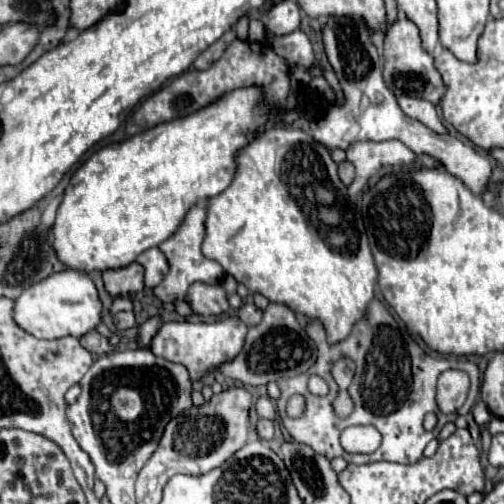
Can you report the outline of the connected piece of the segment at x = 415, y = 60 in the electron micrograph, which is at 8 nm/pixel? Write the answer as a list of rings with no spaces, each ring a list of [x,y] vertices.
[[[399,15],[399,19],[387,27],[385,41],[383,41],[383,57],[385,57],[385,67],[383,67],[383,77],[387,87],[395,95],[411,95],[419,99],[427,99],[433,105],[439,105],[443,95],[445,95],[445,83],[435,67],[435,59],[431,53],[427,53],[421,45],[421,35],[415,23],[411,23],[405,15]]]

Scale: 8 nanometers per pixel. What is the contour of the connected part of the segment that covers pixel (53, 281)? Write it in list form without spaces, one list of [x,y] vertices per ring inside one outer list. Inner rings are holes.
[[[67,269],[57,275],[49,275],[49,279],[41,279],[41,283],[35,283],[33,287],[27,287],[13,301],[13,319],[23,331],[37,339],[59,339],[67,335],[83,337],[101,321],[101,301],[87,275]]]

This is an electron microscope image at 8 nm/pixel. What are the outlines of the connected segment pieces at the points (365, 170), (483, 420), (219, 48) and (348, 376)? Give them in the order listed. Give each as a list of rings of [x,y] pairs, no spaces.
[[[397,139],[389,141],[361,141],[347,147],[347,159],[355,165],[355,179],[349,185],[349,195],[357,195],[363,185],[383,167],[383,165],[397,165],[397,163],[411,163],[421,161],[425,167],[437,167],[439,163],[429,155],[415,155],[409,147],[405,147]]]
[[[477,401],[475,409],[473,409],[473,417],[475,417],[475,421],[479,425],[487,425],[491,421],[491,413],[489,413],[489,409],[487,409],[487,405],[483,401]]]
[[[227,31],[217,43],[213,43],[209,49],[205,49],[197,59],[195,59],[195,69],[197,71],[205,71],[211,63],[215,63],[221,55],[223,55],[223,51],[225,51],[225,47],[231,43],[235,39],[235,31]]]
[[[339,359],[333,367],[333,377],[339,385],[339,389],[345,389],[349,387],[351,379],[353,379],[353,373],[355,373],[355,363],[351,359]]]

